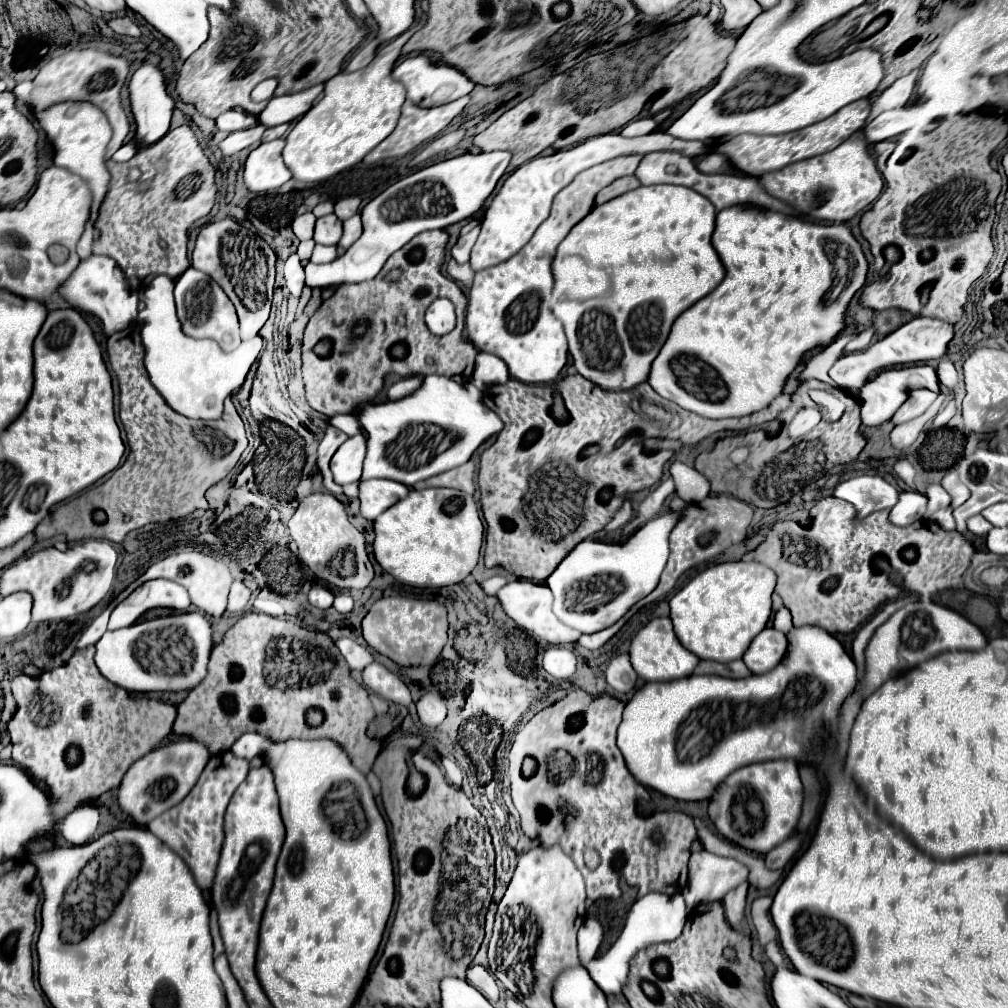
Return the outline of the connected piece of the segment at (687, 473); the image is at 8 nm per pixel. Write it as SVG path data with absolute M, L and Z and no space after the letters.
M672 461L670 475L674 477L676 493L678 493L678 497L682 501L686 501L686 503L698 503L698 501L702 501L702 499L708 497L710 483L694 467L684 465L682 461Z

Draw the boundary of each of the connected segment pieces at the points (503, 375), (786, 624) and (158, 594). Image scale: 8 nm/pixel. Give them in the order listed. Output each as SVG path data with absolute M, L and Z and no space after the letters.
M478 353L476 355L476 367L472 373L472 381L476 385L496 385L496 383L506 383L510 379L506 363L490 353Z
M786 607L778 609L778 611L774 613L774 629L780 629L780 631L788 633L792 627L794 627L794 623L792 623L792 615L790 615L790 611L788 611Z
M154 579L132 591L110 615L108 629L122 629L136 623L136 619L154 607L168 607L178 611L190 609L190 597L186 589L168 579Z

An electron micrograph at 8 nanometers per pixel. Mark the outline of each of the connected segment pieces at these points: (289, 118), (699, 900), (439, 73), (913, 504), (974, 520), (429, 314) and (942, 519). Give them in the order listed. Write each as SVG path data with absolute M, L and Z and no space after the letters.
M314 85L310 89L282 95L282 97L272 97L268 107L258 115L258 121L266 127L276 127L278 123L292 123L308 109L312 107L314 99L324 91L324 85Z
M696 851L688 863L688 883L682 890L690 907L720 901L730 889L748 879L748 867L736 859Z
M416 55L416 57L404 59L400 65L394 67L392 77L406 87L406 99L414 101L420 107L444 105L458 97L468 95L474 89L474 83L462 71L458 71L456 67L450 67L450 65L434 65L426 55Z
M902 491L898 503L890 511L890 521L894 525L906 527L918 519L922 519L926 511L926 497L918 491Z
M974 515L974 517L970 517L970 521L968 521L968 529L970 529L974 535L986 535L986 533L992 529L992 525L990 525L990 521L986 521L982 515Z
M436 299L426 311L426 325L434 335L446 335L454 329L454 305L448 299Z
M946 507L946 509L940 509L932 515L932 521L936 521L942 529L950 531L950 529L956 529L956 523L954 523L954 517L952 517L952 509Z

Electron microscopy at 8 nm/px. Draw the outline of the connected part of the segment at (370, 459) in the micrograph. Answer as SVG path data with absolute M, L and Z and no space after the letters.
M428 375L424 377L420 389L412 393L410 397L404 397L400 401L386 401L380 405L368 403L360 413L356 415L334 415L330 419L330 425L344 431L348 437L356 435L358 429L366 433L366 459L364 459L364 473L361 480L374 478L392 479L398 483L404 483L412 487L418 481L424 481L432 475L444 473L448 469L454 469L470 459L470 455L478 449L480 443L484 443L490 435L496 435L502 429L500 417L490 411L484 401L482 393L472 383L456 383L442 375Z

